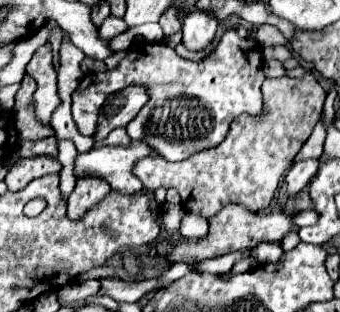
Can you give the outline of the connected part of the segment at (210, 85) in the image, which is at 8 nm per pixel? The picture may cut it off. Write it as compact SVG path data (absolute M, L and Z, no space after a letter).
M229 27L217 47L213 47L213 53L201 61L179 57L167 43L143 41L131 45L129 55L113 71L89 73L81 79L73 91L73 121L81 133L93 135L98 111L107 97L129 85L141 85L147 89L149 101L127 125L129 137L149 145L167 161L183 161L197 151L219 145L237 115L261 113L263 81L261 45L253 37L241 39L235 27Z

